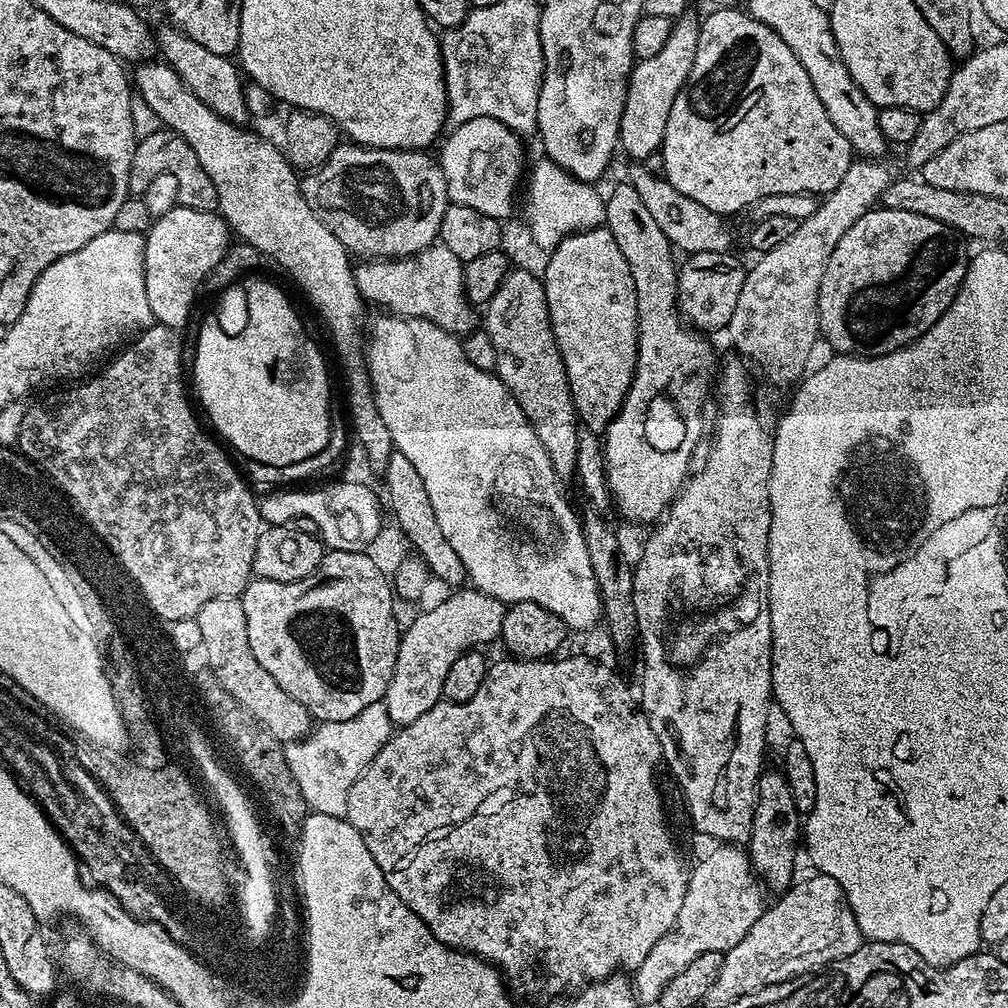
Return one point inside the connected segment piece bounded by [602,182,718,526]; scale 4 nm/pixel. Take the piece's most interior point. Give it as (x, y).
(648, 447)

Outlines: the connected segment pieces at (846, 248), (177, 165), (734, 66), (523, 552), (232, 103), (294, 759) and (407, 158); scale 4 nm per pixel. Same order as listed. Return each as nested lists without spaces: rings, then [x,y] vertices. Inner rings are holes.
[[[883,206],[862,214],[862,218],[842,234],[842,242],[834,246],[834,254],[830,254],[830,262],[826,262],[826,274],[822,274],[818,318],[823,343],[828,343],[833,353],[846,356],[881,356],[913,344],[942,318],[950,302],[954,302],[970,259],[970,251],[964,244],[967,244],[965,237],[959,232],[934,218],[922,218],[922,214]]]
[[[161,130],[143,137],[134,150],[134,158],[130,166],[130,182],[128,191],[131,195],[143,197],[146,186],[158,174],[174,174],[178,178],[178,205],[181,208],[193,208],[203,212],[216,212],[218,209],[218,194],[214,190],[214,182],[202,170],[202,162],[198,162],[198,154],[176,132]]]
[[[739,7],[716,8],[708,17],[700,20],[700,33],[698,34],[698,54],[694,54],[694,66],[690,66],[690,74],[678,94],[674,98],[674,106],[670,110],[670,122],[666,122],[666,134],[664,135],[664,147],[662,149],[665,156],[664,176],[686,198],[694,198],[694,202],[701,206],[707,206],[710,210],[720,213],[721,216],[731,217],[731,212],[740,212],[751,209],[757,200],[766,198],[770,194],[798,194],[807,192],[809,194],[827,194],[832,192],[842,182],[842,177],[846,175],[846,170],[850,170],[854,153],[850,142],[842,138],[842,133],[834,122],[830,122],[830,114],[826,114],[826,106],[822,106],[822,98],[818,98],[818,90],[814,90],[810,82],[810,74],[806,74],[802,62],[794,58],[794,50],[770,30],[762,22],[758,22],[747,11]]]
[[[380,314],[372,324],[372,329],[366,332],[366,367],[368,381],[372,383],[372,397],[376,400],[378,414],[382,414],[382,422],[386,422],[386,430],[390,430],[390,438],[395,451],[406,454],[407,460],[414,465],[414,470],[422,474],[422,486],[426,486],[426,498],[430,498],[430,506],[434,510],[434,518],[438,518],[438,526],[442,530],[442,538],[450,542],[454,554],[462,558],[464,575],[470,581],[471,587],[480,592],[490,594],[503,600],[505,605],[518,602],[538,602],[538,606],[546,606],[558,618],[562,618],[565,629],[584,632],[587,628],[599,625],[602,620],[600,606],[600,591],[594,578],[594,566],[590,566],[590,550],[586,550],[586,538],[582,527],[581,517],[576,516],[574,509],[564,498],[561,481],[556,479],[554,466],[550,466],[550,457],[546,454],[542,442],[538,442],[538,434],[526,422],[526,414],[522,414],[522,406],[514,402],[510,390],[500,380],[500,377],[478,370],[467,360],[464,345],[451,332],[434,326],[434,322],[409,316],[393,316]]]
[[[164,22],[160,29],[157,27],[154,35],[159,55],[164,55],[161,56],[163,63],[169,64],[178,78],[182,78],[184,85],[198,98],[202,98],[202,102],[206,102],[214,114],[226,118],[231,124],[244,126],[249,123],[250,115],[244,100],[246,84],[235,59],[214,54],[214,50],[206,50],[206,46],[194,42],[194,38],[168,22]]]
[[[379,700],[366,706],[362,714],[346,718],[346,722],[317,723],[303,740],[291,741],[285,747],[284,754],[290,774],[306,802],[311,806],[317,804],[325,814],[347,817],[346,802],[350,798],[350,786],[358,782],[359,776],[376,757],[378,750],[386,746],[393,731],[392,719],[388,717],[383,700]]]
[[[342,142],[322,166],[311,169],[301,179],[300,189],[326,230],[330,230],[353,257],[398,260],[402,256],[417,256],[437,243],[442,214],[446,214],[450,203],[444,172],[428,155],[427,151],[411,148],[368,148],[364,144]]]

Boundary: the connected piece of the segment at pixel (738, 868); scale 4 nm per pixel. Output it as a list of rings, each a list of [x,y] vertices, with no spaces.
[[[717,843],[713,852],[708,852],[695,865],[691,865],[686,886],[686,898],[682,898],[682,910],[678,910],[676,924],[658,942],[654,950],[634,970],[632,987],[641,1005],[655,1005],[666,986],[677,974],[682,974],[698,954],[729,952],[742,938],[746,930],[758,922],[766,907],[765,889],[748,861],[747,851],[734,844]]]

